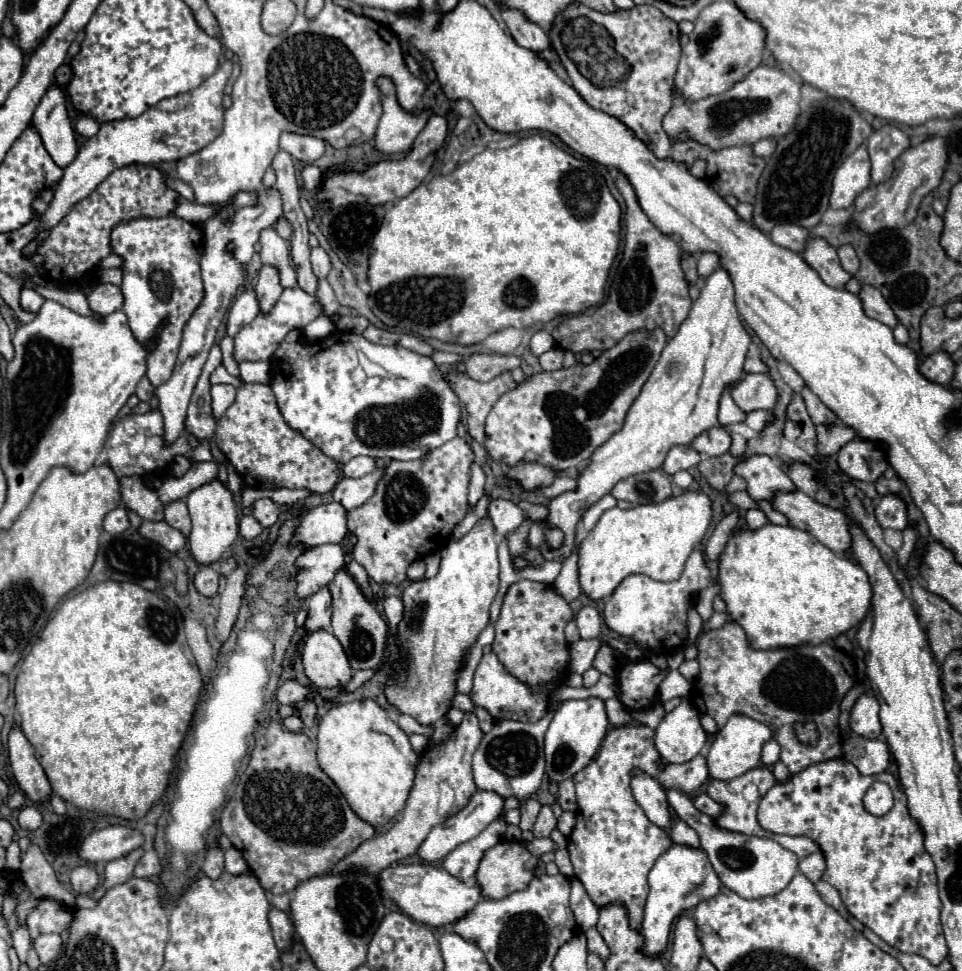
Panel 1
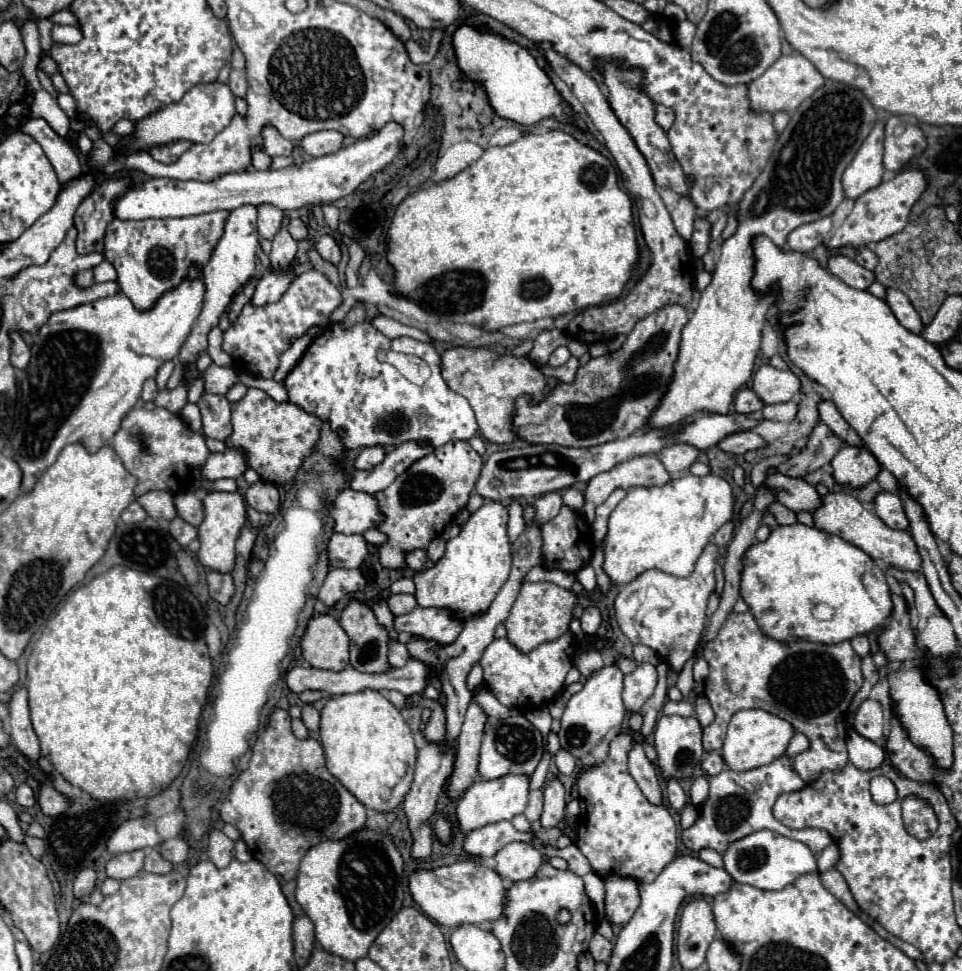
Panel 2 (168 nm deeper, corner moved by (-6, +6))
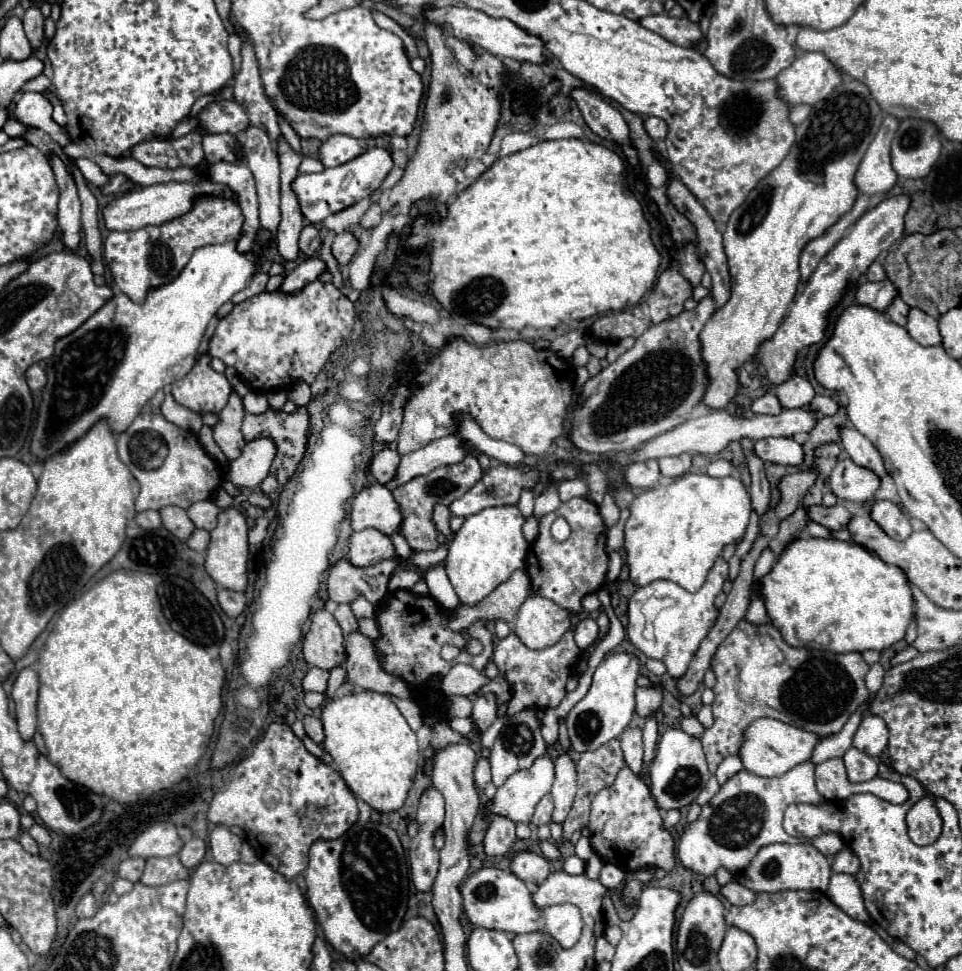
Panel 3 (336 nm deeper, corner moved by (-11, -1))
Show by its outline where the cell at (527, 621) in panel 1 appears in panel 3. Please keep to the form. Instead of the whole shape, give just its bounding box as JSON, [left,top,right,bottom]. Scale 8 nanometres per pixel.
[513,595,571,649]

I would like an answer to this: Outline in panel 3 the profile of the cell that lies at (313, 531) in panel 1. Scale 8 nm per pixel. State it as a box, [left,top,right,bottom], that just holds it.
[351,483,401,535]

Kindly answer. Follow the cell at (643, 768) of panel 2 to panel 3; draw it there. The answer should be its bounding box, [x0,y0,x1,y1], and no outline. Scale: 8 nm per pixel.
[621,727,643,777]

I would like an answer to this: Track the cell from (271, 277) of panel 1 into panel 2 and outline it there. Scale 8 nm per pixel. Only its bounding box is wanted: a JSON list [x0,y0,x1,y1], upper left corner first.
[270,216,296,268]

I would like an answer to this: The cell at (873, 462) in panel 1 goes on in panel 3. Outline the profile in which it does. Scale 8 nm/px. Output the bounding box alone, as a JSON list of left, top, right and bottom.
[829,459,879,501]

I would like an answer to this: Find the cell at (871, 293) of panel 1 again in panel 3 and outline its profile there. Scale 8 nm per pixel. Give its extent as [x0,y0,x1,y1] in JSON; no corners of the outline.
[907,309,941,345]

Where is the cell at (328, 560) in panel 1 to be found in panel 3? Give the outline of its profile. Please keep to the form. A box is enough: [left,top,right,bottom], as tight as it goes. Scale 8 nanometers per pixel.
[349,529,395,567]

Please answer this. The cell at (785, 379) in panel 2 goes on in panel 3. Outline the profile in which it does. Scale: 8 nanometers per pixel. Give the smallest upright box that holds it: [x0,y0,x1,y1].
[775,375,815,409]

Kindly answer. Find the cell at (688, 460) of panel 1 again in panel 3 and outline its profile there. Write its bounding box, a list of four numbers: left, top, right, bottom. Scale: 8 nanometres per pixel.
[659,453,693,477]

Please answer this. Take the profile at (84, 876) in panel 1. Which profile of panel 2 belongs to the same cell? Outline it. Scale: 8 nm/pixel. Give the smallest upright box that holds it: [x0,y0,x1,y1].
[74,868,96,900]

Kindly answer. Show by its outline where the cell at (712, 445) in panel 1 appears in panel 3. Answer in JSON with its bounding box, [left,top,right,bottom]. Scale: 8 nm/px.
[753,437,803,465]

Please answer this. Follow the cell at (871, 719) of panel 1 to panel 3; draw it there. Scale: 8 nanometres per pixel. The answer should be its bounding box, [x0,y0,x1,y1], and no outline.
[853,713,889,757]

